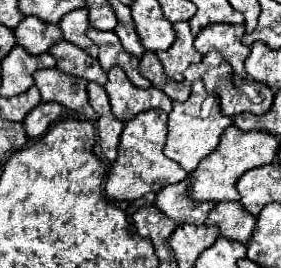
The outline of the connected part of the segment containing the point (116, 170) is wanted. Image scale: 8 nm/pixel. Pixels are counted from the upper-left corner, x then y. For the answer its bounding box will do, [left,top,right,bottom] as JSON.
[105,111,187,201]

